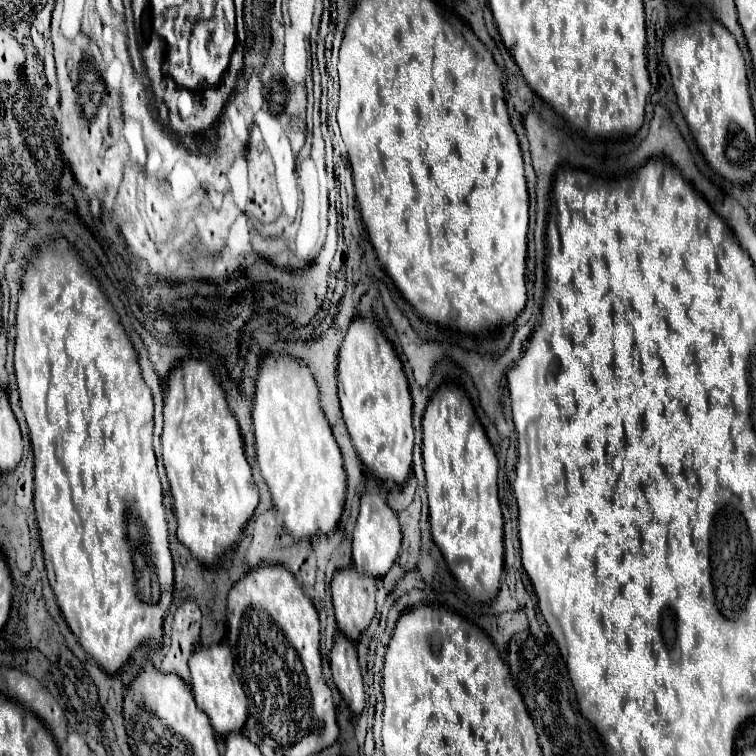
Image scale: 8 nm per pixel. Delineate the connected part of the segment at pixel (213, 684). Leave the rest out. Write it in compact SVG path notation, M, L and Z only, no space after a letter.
M218 643L210 647L200 645L200 649L192 653L188 665L190 665L190 675L192 675L190 685L192 685L194 701L210 717L210 723L216 735L226 737L234 731L242 731L248 717L248 699L234 673L234 661L232 661L232 653L228 645L226 643Z

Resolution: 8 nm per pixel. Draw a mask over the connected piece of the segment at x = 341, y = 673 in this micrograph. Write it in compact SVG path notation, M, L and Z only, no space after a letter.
M336 637L334 647L330 651L330 669L332 669L332 681L344 701L348 703L350 711L354 715L362 713L364 709L364 685L362 685L362 673L358 667L356 647L346 641L346 637Z

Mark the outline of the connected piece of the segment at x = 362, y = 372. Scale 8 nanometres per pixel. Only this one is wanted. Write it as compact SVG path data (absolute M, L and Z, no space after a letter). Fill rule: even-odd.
M354 319L340 347L338 397L354 449L380 481L404 483L412 469L412 397L400 359L372 319Z

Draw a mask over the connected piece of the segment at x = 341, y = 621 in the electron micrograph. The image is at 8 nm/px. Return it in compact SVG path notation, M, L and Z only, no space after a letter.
M342 569L332 579L336 623L350 641L358 641L374 617L376 585L378 579L360 577L352 569Z

